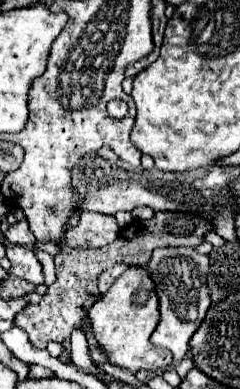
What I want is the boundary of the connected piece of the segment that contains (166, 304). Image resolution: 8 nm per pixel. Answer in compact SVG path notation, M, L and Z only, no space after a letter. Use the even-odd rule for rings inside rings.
M155 248L147 268L157 282L157 294L161 302L161 320L151 336L151 342L169 350L173 354L173 364L179 364L191 350L189 342L203 324L211 306L209 290L205 286L205 278L209 274L209 256L197 254L193 248Z

